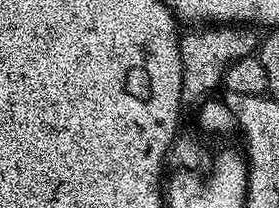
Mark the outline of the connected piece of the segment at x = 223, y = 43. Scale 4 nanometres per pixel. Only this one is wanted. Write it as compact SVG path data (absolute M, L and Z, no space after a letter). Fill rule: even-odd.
M196 25L185 30L180 37L180 56L182 57L182 93L181 104L200 105L213 94L215 87L219 88L224 81L226 69L234 65L234 61L242 61L242 57L253 54L258 47L257 32L248 25Z

